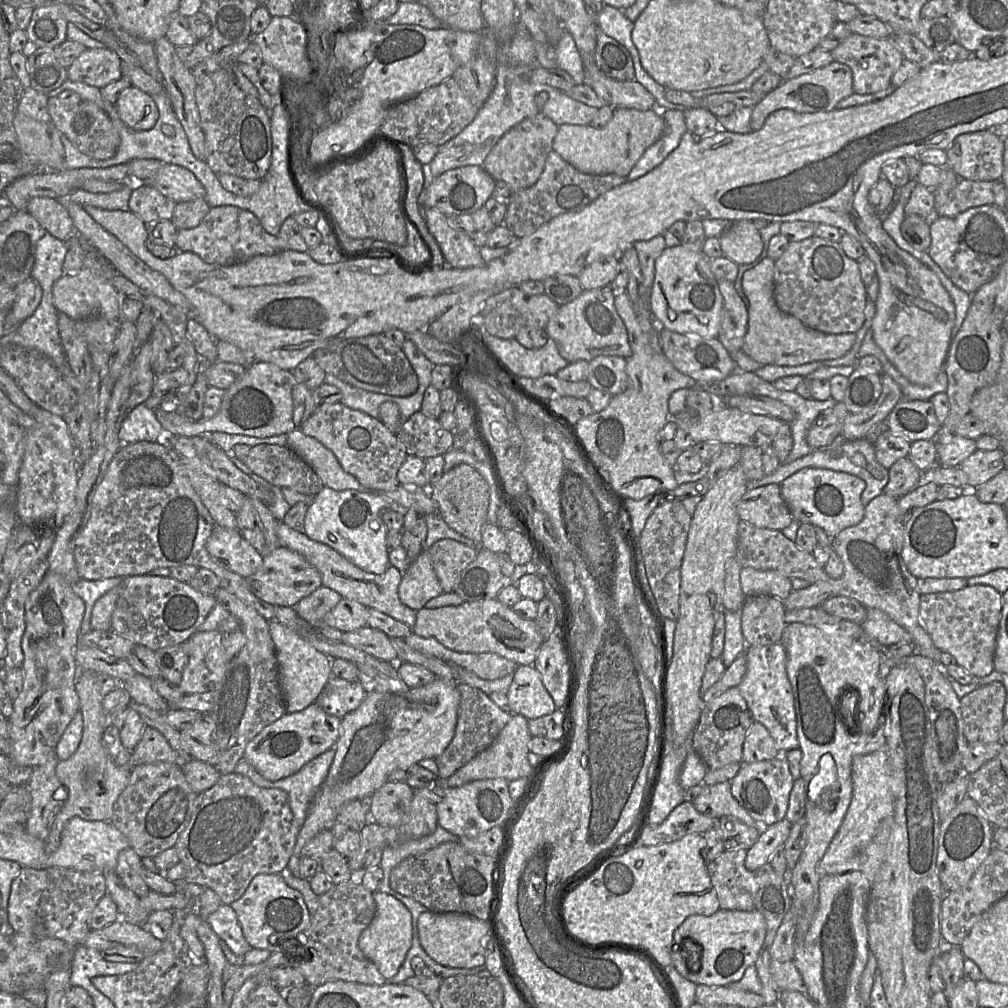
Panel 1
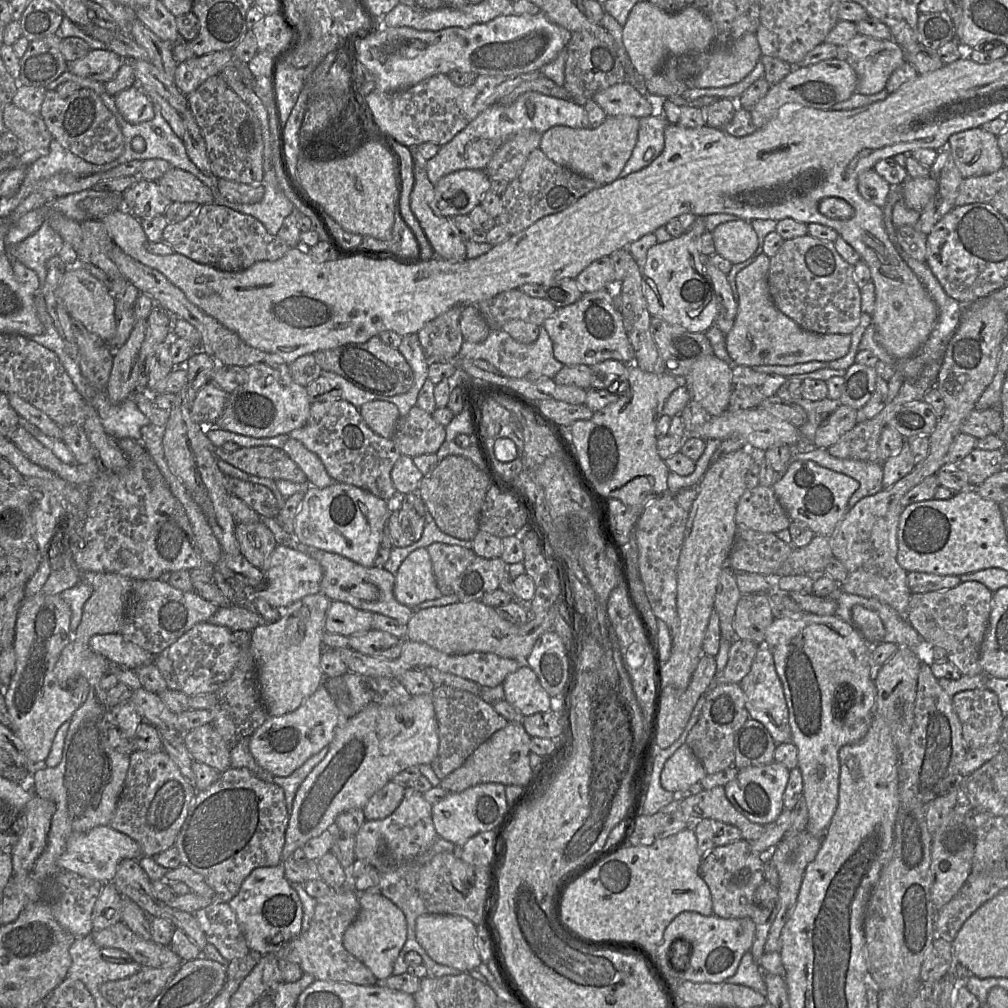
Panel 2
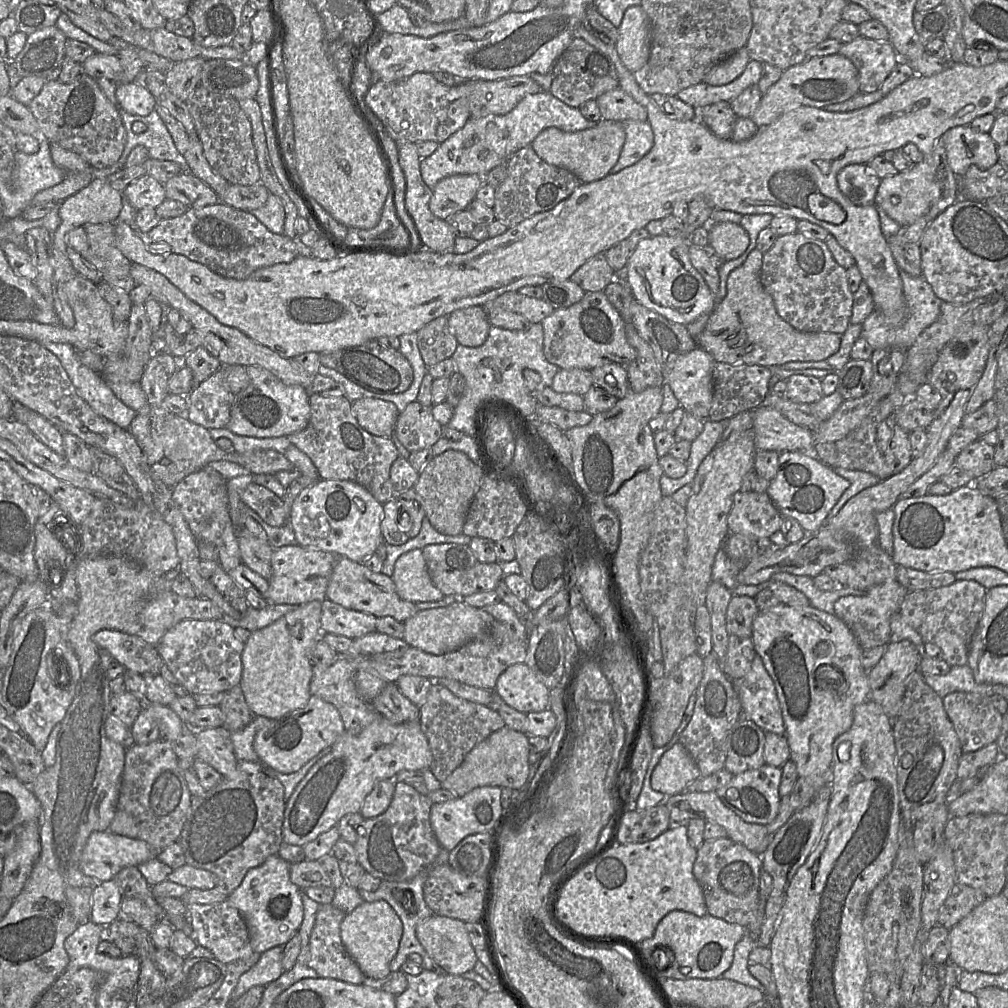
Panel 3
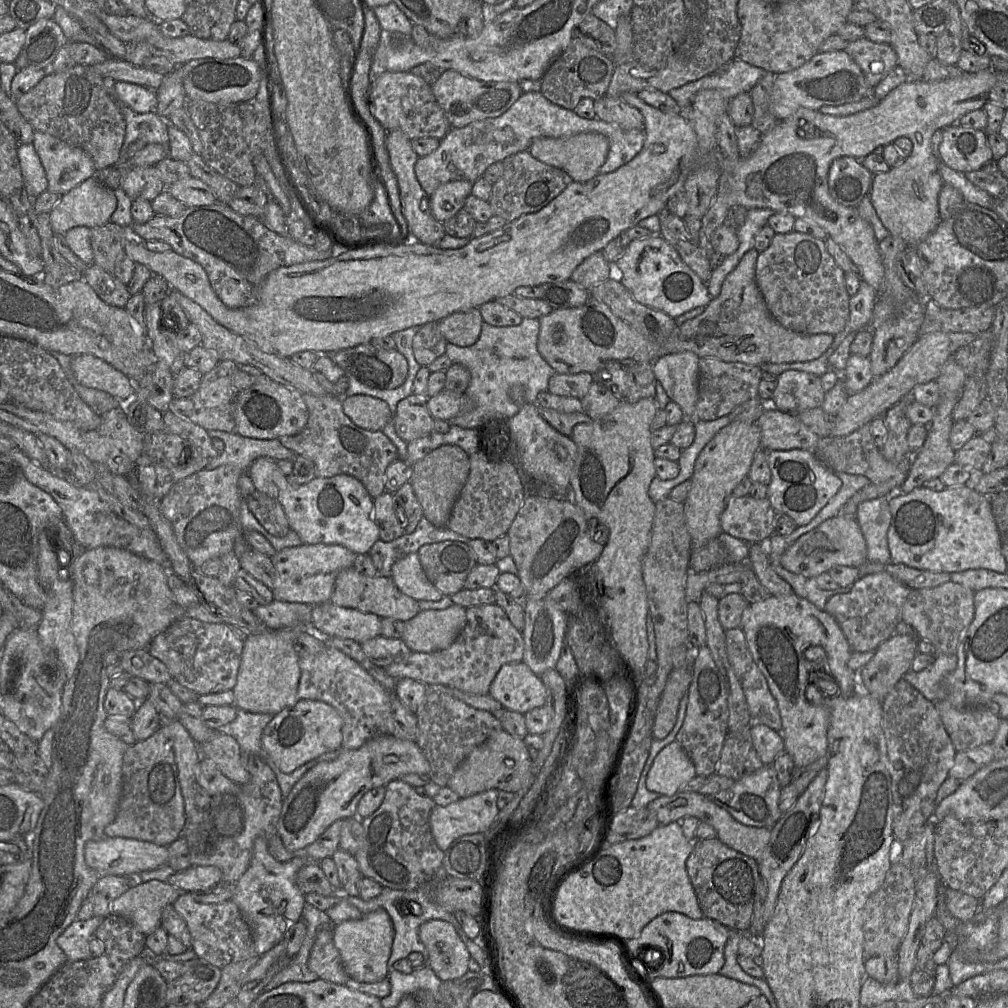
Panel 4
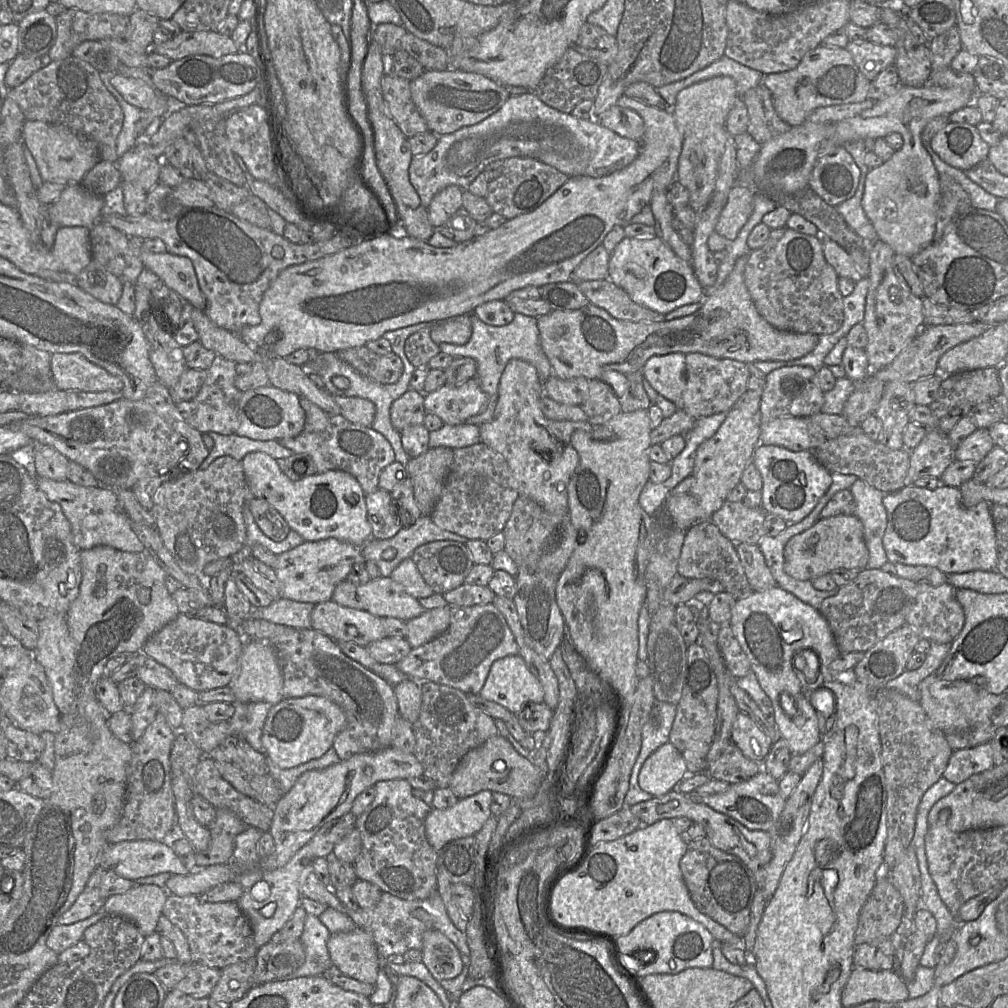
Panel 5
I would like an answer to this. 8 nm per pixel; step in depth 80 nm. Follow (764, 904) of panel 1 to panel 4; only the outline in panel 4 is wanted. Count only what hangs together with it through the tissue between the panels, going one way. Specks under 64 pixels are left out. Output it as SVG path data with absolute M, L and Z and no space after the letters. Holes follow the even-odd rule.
M710 838L693 841L686 869L704 917L717 921L730 930L747 932L761 879L758 862L728 847L718 838Z

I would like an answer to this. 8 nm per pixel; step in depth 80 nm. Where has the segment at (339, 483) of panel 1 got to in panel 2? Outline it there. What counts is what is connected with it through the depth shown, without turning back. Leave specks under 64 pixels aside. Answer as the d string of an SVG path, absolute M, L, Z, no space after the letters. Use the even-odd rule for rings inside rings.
M289 437L282 449L305 473L310 486L325 488L335 483L320 458L300 441Z

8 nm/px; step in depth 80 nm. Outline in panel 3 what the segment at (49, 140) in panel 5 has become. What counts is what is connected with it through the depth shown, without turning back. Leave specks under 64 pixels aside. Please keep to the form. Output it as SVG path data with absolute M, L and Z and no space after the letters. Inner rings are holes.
M50 142L50 154L54 164L66 172L66 177L61 183L37 193L31 200L30 206L47 202L60 203L94 179L91 166L78 154L54 142Z

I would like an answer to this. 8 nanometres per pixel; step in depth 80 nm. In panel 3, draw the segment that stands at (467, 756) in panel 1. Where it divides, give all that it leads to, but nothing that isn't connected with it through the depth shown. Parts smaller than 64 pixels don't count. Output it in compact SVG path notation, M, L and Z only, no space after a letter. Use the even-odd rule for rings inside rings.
M433 683L419 707L419 721L432 753L430 771L442 783L464 760L465 756L491 733L505 726L498 711L453 694L447 687Z

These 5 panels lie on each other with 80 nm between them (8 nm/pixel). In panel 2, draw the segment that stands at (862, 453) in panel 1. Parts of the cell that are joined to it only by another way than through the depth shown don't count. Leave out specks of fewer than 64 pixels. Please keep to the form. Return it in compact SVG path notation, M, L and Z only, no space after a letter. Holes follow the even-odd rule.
M815 446L807 452L797 452L794 448L791 461L796 460L813 461L822 467L857 480L860 486L849 499L849 509L860 499L874 495L883 489L883 467L881 462L841 459L829 454L825 448Z

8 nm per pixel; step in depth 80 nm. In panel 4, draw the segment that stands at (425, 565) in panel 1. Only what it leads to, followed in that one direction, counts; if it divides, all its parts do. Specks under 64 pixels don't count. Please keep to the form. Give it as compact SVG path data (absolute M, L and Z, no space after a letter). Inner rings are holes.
M417 552L398 560L392 566L391 578L402 593L416 601L438 601L443 598L443 594L427 579Z

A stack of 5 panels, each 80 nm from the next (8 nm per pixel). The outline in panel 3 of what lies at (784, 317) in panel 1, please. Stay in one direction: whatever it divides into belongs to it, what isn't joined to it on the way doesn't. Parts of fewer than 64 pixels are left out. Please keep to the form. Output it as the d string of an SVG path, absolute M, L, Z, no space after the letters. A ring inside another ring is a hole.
M753 249L741 266L734 269L726 282L726 295L717 301L703 331L697 336L698 347L708 352L715 361L728 364L773 366L793 361L823 361L835 354L841 344L841 335L831 332L801 332L783 320L775 307L773 298L760 280L763 253Z

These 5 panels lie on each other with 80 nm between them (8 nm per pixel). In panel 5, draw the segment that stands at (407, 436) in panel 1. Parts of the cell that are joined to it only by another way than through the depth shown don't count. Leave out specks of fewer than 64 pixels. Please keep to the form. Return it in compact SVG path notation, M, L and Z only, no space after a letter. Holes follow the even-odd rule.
M409 389L392 403L391 424L398 432L410 426L423 424L426 415L424 395L422 392Z

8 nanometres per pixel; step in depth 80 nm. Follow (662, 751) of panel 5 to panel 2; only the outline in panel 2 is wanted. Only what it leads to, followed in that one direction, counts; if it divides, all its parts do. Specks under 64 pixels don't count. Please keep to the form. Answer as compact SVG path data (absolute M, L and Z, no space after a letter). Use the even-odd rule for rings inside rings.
M684 744L666 761L660 782L665 790L677 793L701 782L706 775L702 763L691 748Z

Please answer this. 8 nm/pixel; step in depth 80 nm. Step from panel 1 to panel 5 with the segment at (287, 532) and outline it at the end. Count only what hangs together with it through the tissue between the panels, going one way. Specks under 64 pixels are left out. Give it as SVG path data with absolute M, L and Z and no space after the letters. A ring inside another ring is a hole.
M382 576L359 585L343 580L335 587L332 601L381 618L396 618L403 622L427 611L399 584L390 577Z

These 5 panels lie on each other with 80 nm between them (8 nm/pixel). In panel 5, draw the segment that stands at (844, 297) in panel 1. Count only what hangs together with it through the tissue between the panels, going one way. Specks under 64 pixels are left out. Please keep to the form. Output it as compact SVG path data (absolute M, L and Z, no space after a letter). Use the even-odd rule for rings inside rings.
M787 227L771 230L766 243L749 252L744 281L759 314L773 327L793 333L829 335L843 322L843 296L838 289L838 276L823 254L822 241L817 236L804 235Z

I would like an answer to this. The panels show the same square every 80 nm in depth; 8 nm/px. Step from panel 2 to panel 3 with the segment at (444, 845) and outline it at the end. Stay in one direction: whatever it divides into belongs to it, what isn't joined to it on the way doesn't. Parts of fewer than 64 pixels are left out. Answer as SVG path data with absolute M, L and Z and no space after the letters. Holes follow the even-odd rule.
M440 845L440 853L436 857L436 859L432 862L432 864L424 868L419 874L417 874L414 878L408 881L403 881L403 882L381 881L380 887L374 892L359 891L363 901L374 902L378 900L384 900L387 903L389 903L402 921L403 934L399 943L398 951L390 964L390 969L392 972L401 971L401 967L403 963L407 961L407 956L411 953L417 953L422 957L423 969L434 971L439 974L446 974L444 970L429 957L423 946L418 941L416 937L416 926L421 921L434 915L433 911L428 907L428 905L425 902L423 887L430 870L432 870L434 867L438 865L448 864L447 861L448 861L449 852L450 851L446 850Z

